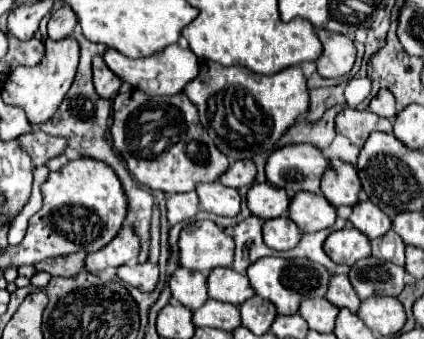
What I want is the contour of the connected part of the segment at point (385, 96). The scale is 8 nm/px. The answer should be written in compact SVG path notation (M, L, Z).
M384 88L378 90L378 94L372 98L368 108L370 108L370 112L374 112L378 116L384 116L384 118L394 118L396 116L396 102L392 98L392 92L384 90Z

